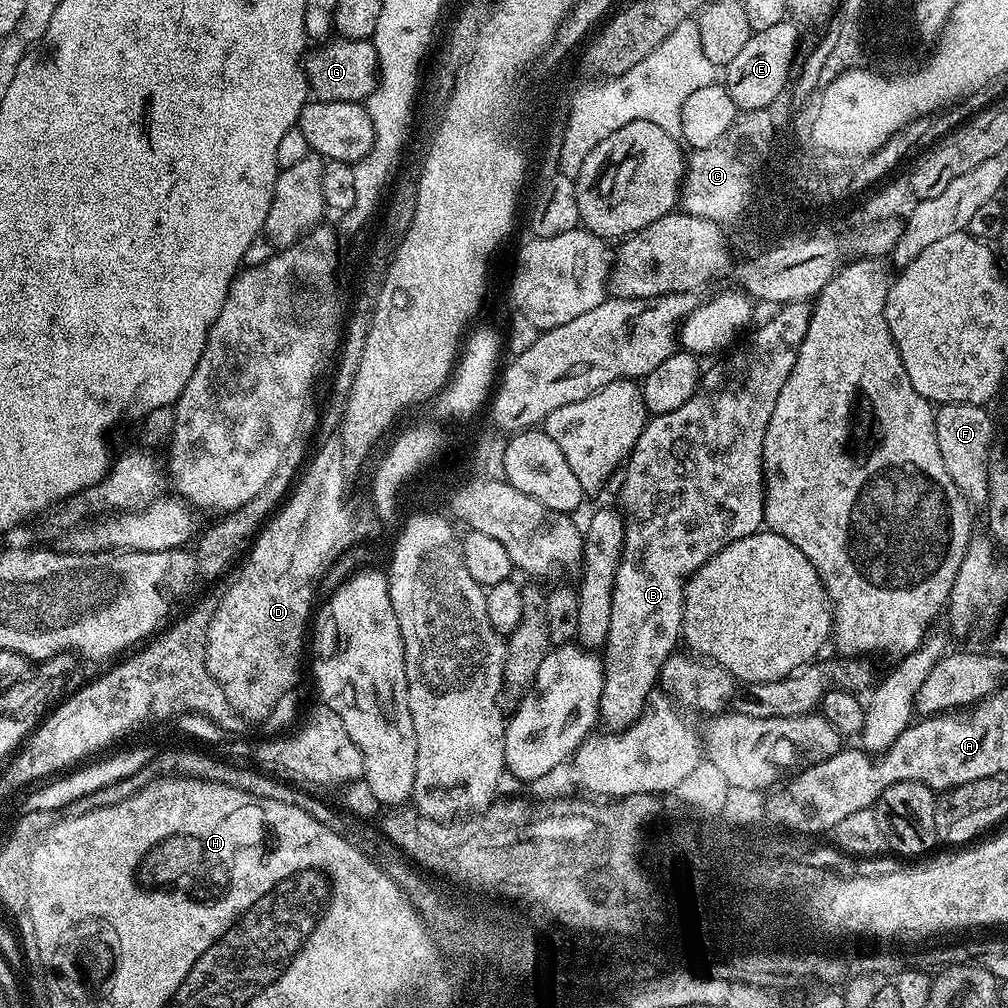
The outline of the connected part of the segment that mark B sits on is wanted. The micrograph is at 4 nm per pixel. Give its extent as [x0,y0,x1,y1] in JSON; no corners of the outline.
[600,300,812,730]

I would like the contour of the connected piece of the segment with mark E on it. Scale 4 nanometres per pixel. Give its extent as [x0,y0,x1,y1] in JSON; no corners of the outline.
[722,18,802,112]

